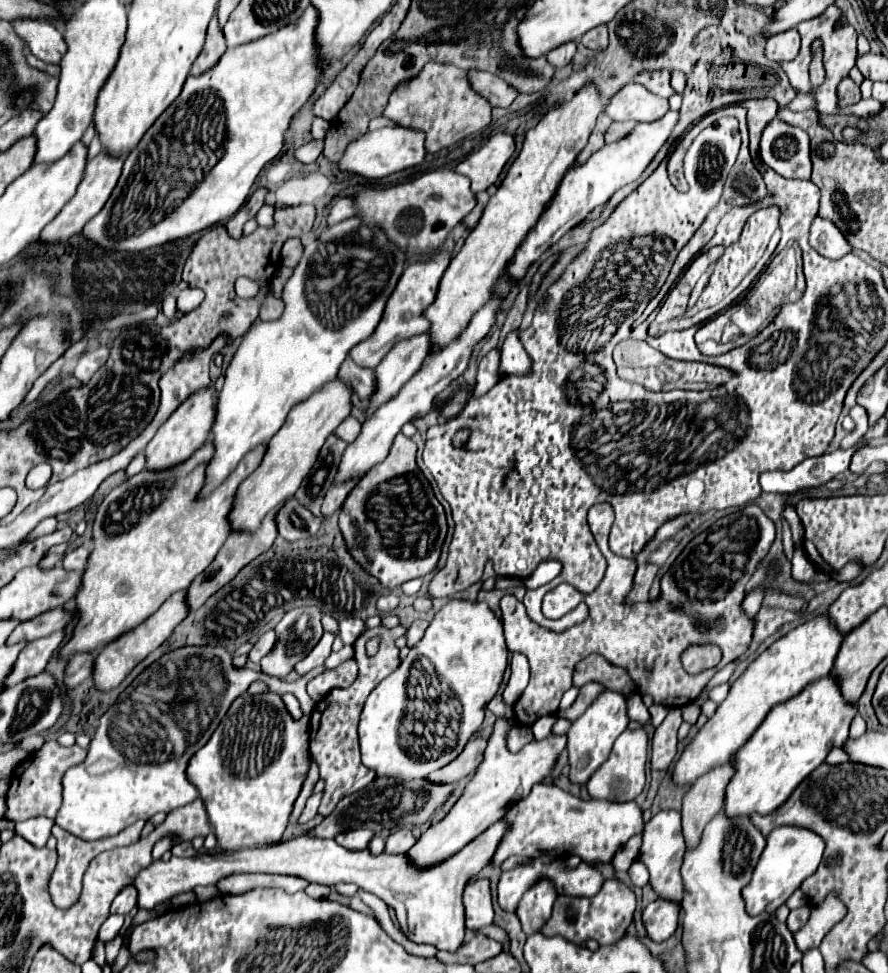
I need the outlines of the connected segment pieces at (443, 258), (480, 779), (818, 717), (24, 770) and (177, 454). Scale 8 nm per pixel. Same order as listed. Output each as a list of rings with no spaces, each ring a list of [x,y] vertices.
[[[440,251],[432,259],[412,263],[404,269],[404,273],[398,279],[398,287],[394,289],[394,295],[386,303],[382,323],[378,323],[378,327],[374,329],[374,335],[370,335],[370,339],[364,339],[362,343],[358,343],[358,347],[354,347],[354,351],[350,351],[350,357],[354,359],[356,365],[374,369],[386,357],[386,351],[390,351],[390,347],[394,347],[394,343],[400,343],[402,339],[410,339],[410,335],[422,335],[422,331],[428,331],[430,323],[422,317],[422,311],[434,301],[440,277],[442,277],[444,269],[448,267],[448,259],[450,259],[450,253]]]
[[[498,717],[488,739],[488,747],[484,751],[484,759],[470,783],[464,787],[464,793],[458,797],[450,813],[442,821],[430,825],[414,843],[414,847],[406,853],[410,855],[410,861],[414,863],[414,867],[418,867],[418,871],[422,871],[422,867],[432,867],[442,859],[448,859],[450,855],[456,855],[462,847],[466,847],[466,843],[486,831],[486,827],[502,819],[514,799],[522,799],[532,785],[540,783],[542,777],[552,771],[558,753],[566,745],[566,735],[550,735],[544,741],[532,741],[520,753],[510,753],[504,735],[500,734],[511,728],[507,719]]]
[[[824,677],[806,687],[802,695],[796,695],[788,703],[780,703],[770,711],[766,723],[754,731],[754,735],[732,755],[734,775],[726,787],[726,815],[770,815],[776,811],[790,793],[806,779],[830,753],[832,747],[840,747],[848,741],[848,727],[856,707],[848,705],[838,689],[834,677]]]
[[[46,741],[40,751],[32,753],[24,763],[16,767],[6,797],[8,805],[6,817],[10,821],[26,821],[40,815],[56,817],[58,807],[62,805],[62,775],[66,773],[68,767],[78,765],[84,759],[86,759],[86,749],[80,749],[76,744],[64,749],[56,741]]]
[[[208,387],[204,391],[198,391],[194,395],[190,395],[190,399],[186,399],[170,417],[166,423],[162,423],[162,427],[158,429],[158,433],[152,437],[152,441],[146,445],[144,455],[146,455],[146,467],[148,471],[166,471],[168,467],[176,467],[178,463],[184,463],[186,459],[190,459],[190,455],[194,455],[194,451],[198,451],[210,435],[210,427],[214,423],[214,387]]]

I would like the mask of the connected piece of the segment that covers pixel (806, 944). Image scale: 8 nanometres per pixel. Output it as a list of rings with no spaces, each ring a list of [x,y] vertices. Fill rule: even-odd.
[[[828,895],[824,899],[824,903],[816,905],[812,909],[812,917],[810,921],[794,933],[794,939],[796,939],[796,945],[802,953],[806,953],[808,949],[816,949],[820,947],[824,935],[830,931],[830,927],[834,923],[838,923],[846,913],[846,907],[842,905],[840,899],[836,899],[834,895]]]

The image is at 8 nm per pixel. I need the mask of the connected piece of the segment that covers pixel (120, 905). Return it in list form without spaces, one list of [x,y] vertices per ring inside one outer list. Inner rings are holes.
[[[124,887],[118,895],[116,895],[116,899],[114,899],[114,903],[112,903],[112,909],[110,909],[110,913],[118,913],[118,915],[126,915],[130,909],[134,909],[136,907],[136,903],[138,903],[138,891],[134,891],[134,887]]]

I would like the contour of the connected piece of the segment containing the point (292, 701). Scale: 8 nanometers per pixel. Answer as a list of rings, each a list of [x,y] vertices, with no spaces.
[[[284,693],[284,695],[282,695],[282,701],[284,701],[286,709],[290,711],[290,715],[292,715],[294,719],[300,719],[300,717],[302,717],[302,709],[300,709],[300,703],[298,703],[296,695],[292,695],[292,693]]]

